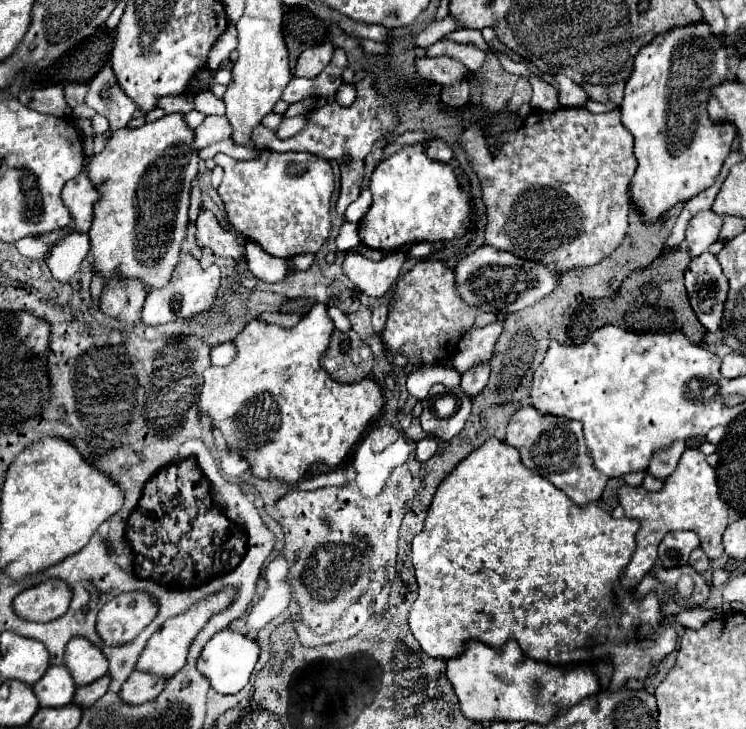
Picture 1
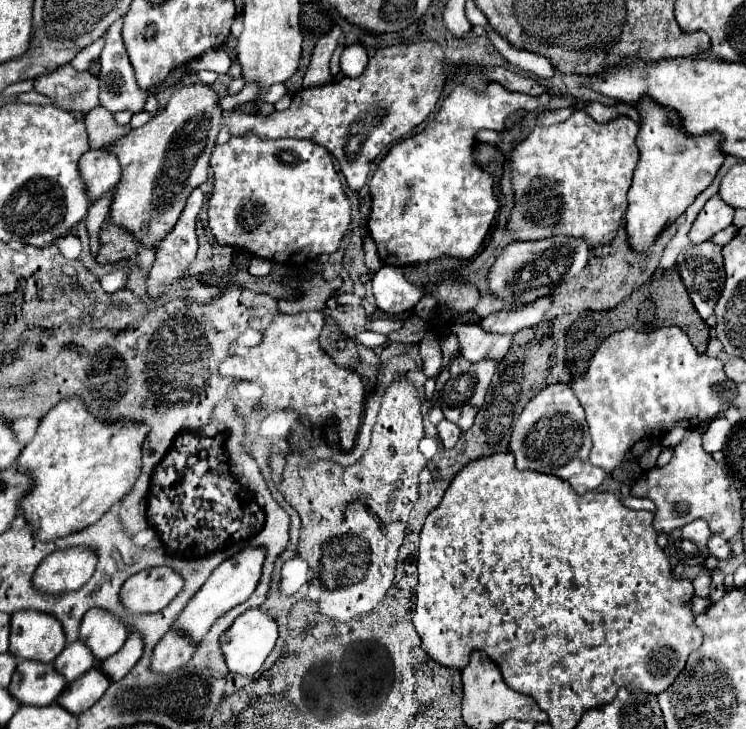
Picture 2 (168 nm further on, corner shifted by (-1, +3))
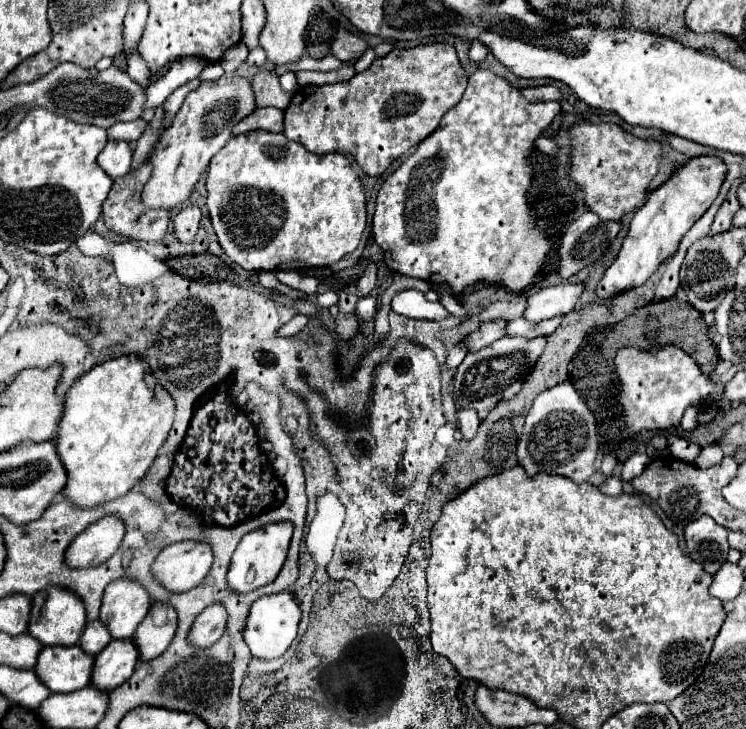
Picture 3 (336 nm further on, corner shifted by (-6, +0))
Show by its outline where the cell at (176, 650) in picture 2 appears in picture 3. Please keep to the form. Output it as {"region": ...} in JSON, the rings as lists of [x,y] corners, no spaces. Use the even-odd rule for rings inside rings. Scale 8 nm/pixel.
{"region":[[[218,604],[206,608],[192,624],[188,632],[188,644],[192,648],[212,646],[226,630],[226,610]]]}

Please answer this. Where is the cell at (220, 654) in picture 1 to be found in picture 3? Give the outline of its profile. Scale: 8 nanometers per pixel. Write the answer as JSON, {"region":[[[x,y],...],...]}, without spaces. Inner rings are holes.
{"region":[[[280,592],[274,596],[258,598],[252,604],[248,620],[244,624],[244,642],[248,644],[252,658],[260,658],[260,660],[280,658],[288,650],[292,640],[296,638],[298,622],[300,622],[300,606],[290,592]]]}

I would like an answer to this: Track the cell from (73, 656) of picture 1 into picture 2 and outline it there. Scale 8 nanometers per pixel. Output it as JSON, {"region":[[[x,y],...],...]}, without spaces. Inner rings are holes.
{"region":[[[101,607],[89,609],[79,629],[79,639],[83,639],[83,643],[87,643],[91,651],[95,651],[97,661],[105,661],[107,657],[117,653],[127,635],[127,625]]]}

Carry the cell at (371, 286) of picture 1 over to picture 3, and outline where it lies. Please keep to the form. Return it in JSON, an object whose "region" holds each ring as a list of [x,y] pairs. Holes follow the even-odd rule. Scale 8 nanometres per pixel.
{"region":[[[402,290],[392,298],[392,312],[406,318],[426,318],[442,320],[448,316],[448,310],[440,302],[428,302],[426,294],[420,290]]]}

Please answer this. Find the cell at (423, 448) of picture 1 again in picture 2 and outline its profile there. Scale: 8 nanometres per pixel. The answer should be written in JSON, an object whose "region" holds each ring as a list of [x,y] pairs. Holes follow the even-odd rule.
{"region":[[[443,419],[443,421],[437,425],[437,429],[439,429],[439,439],[441,439],[441,443],[445,445],[445,449],[455,447],[457,439],[461,437],[461,429],[459,429],[459,425],[455,425],[453,421]]]}

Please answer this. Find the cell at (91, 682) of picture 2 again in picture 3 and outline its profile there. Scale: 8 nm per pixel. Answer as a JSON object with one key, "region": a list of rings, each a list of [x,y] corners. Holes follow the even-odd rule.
{"region":[[[112,640],[94,660],[90,686],[112,692],[132,676],[136,664],[138,652],[132,640]]]}

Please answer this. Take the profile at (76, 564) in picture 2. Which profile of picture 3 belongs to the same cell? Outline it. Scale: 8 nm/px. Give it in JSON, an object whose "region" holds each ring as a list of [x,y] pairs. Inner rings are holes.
{"region":[[[106,516],[86,528],[68,546],[64,562],[68,568],[92,568],[92,564],[102,564],[116,552],[124,536],[124,526],[116,516]]]}

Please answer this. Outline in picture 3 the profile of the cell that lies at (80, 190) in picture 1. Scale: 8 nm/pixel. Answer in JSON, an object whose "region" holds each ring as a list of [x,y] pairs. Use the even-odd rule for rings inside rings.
{"region":[[[108,140],[104,150],[98,156],[98,166],[112,178],[120,178],[130,172],[130,160],[132,160],[132,150],[126,142],[114,142]]]}

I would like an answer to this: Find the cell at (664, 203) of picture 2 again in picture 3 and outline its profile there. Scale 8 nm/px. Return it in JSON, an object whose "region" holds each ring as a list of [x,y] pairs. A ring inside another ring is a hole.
{"region":[[[694,156],[682,166],[678,166],[664,184],[652,190],[648,194],[646,204],[634,212],[622,248],[610,264],[610,268],[606,270],[604,278],[598,282],[596,294],[600,298],[610,298],[618,292],[644,284],[660,266],[660,262],[664,262],[676,252],[682,236],[710,208],[724,182],[726,170],[728,166],[718,156]]]}

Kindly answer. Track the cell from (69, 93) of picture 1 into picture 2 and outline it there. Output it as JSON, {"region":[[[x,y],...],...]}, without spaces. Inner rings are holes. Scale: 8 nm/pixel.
{"region":[[[61,65],[35,77],[33,87],[65,111],[87,113],[99,107],[99,79],[89,71],[75,71],[69,65]]]}

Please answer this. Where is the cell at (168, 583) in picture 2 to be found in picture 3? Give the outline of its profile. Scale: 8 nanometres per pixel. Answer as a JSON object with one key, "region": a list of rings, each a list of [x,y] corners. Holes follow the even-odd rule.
{"region":[[[178,542],[164,552],[152,564],[154,580],[170,594],[184,594],[196,588],[212,566],[212,552],[202,542]]]}

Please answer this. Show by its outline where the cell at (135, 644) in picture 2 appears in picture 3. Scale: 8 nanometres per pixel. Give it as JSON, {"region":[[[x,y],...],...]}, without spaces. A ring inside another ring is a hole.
{"region":[[[152,604],[146,618],[140,622],[132,642],[136,644],[140,662],[160,656],[176,632],[176,612],[164,604]]]}

